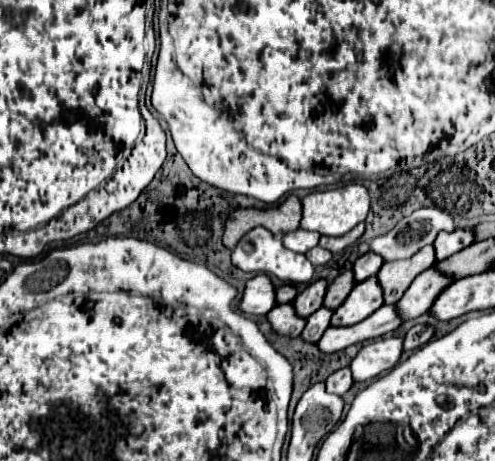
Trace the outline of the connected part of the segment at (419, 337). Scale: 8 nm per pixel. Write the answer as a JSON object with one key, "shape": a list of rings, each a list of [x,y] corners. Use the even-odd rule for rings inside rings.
{"shape":[[[412,326],[406,336],[404,336],[404,350],[416,350],[420,348],[422,344],[426,344],[434,334],[434,328],[430,326]]]}

